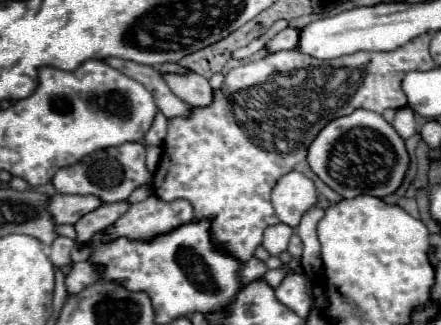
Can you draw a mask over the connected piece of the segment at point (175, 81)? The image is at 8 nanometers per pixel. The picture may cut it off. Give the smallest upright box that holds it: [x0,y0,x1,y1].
[163,71,213,107]

